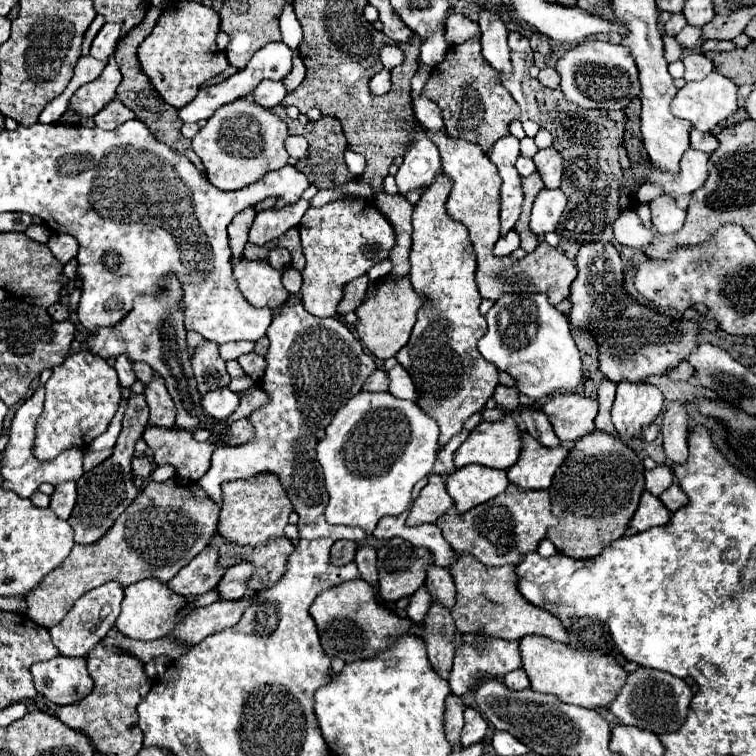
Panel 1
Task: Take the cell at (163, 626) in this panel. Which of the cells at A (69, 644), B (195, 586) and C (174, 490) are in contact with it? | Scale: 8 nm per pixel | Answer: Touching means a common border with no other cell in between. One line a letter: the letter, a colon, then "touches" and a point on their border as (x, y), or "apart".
A: touches (119, 607)
B: touches (176, 593)
C: touches (146, 578)

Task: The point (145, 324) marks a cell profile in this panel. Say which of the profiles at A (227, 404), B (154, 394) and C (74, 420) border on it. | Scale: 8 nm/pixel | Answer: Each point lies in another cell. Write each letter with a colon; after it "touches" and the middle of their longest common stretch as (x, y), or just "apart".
A: touches (206, 413)
B: touches (170, 396)
C: touches (94, 354)

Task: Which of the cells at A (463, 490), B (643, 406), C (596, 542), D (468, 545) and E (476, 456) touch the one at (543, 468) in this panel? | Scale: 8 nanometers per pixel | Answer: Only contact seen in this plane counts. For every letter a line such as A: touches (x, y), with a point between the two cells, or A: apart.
A: touches (507, 476)
B: apart
C: touches (556, 470)
D: touches (526, 490)
E: touches (519, 452)

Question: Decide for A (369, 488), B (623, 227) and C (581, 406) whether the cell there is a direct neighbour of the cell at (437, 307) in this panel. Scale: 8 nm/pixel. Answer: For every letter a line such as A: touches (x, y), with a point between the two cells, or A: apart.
A: touches (418, 405)
B: apart
C: apart

